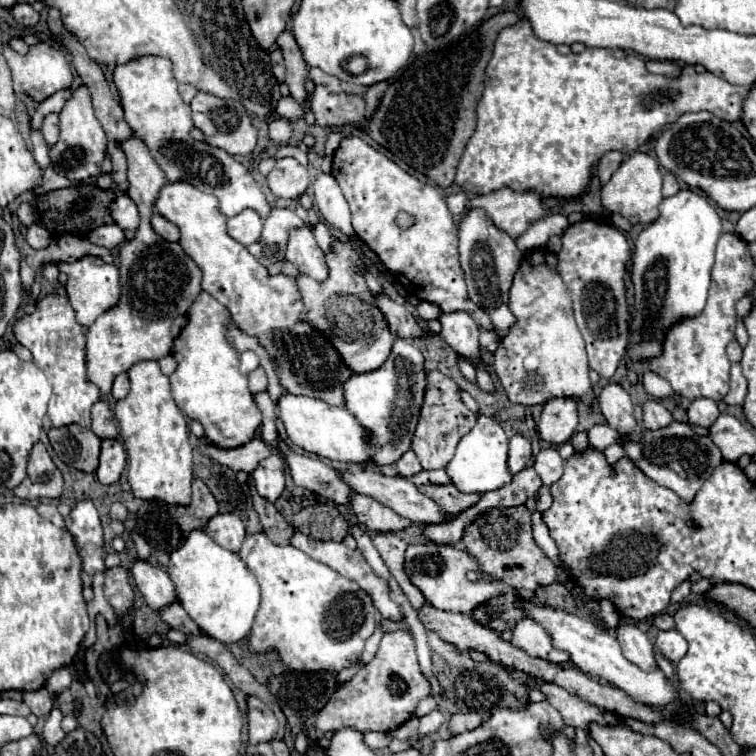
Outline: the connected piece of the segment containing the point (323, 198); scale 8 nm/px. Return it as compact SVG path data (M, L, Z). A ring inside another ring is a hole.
M322 173L316 181L314 181L314 197L316 197L316 205L322 213L322 217L334 227L338 229L342 235L346 235L348 239L354 239L354 229L350 223L350 209L348 203L338 187L338 183L334 181L332 175Z

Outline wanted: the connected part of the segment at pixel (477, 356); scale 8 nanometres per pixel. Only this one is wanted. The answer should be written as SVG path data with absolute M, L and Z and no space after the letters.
M442 313L442 339L458 355L466 357L476 369L476 381L482 389L492 389L492 379L482 363L480 343L478 343L478 325L468 313Z

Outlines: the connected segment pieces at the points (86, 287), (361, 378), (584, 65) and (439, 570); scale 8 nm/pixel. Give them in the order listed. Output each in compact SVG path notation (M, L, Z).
M82 257L76 263L62 263L60 271L68 275L66 293L76 311L76 319L80 325L90 327L98 315L102 315L110 305L118 303L120 281L118 281L118 267L102 261L100 257Z
M396 339L386 363L370 373L358 373L346 381L346 409L362 421L374 433L374 449L384 449L384 461L374 461L376 465L394 463L410 449L412 435L418 423L420 407L426 391L426 371L422 353L406 339Z
M520 19L516 25L510 25L506 29L502 29L502 33L498 35L496 43L494 43L494 55L486 67L486 87L484 87L484 95L478 103L476 115L478 115L478 125L474 135L470 137L462 157L460 157L460 165L456 171L456 183L470 193L476 195L486 195L492 193L494 189L502 189L506 185L510 185L512 189L534 189L536 193L542 193L546 197L578 197L586 191L588 183L590 183L590 175L592 175L592 165L596 165L600 161L600 157L608 151L622 151L622 153L632 153L636 151L640 145L644 145L650 137L654 137L656 133L660 133L666 125L674 123L680 115L690 113L690 111L710 111L716 117L722 117L724 121L738 121L742 117L742 105L744 99L748 95L748 87L740 87L740 85L730 85L728 81L724 81L722 77L716 77L708 71L704 73L696 73L696 69L692 65L684 65L680 69L678 77L666 77L666 75L654 75L644 67L644 59L630 53L624 59L616 59L614 53L610 49L584 49L582 53L576 55L560 55L556 51L554 43L542 41L532 33L530 21L528 19Z
M418 543L418 545L408 545L404 553L404 571L410 577L412 585L416 585L426 601L434 605L436 609L446 609L454 613L470 613L476 605L482 601L488 601L492 595L502 593L504 585L498 579L490 579L488 583L472 583L466 581L466 573L470 569L480 569L478 561L470 557L466 551L450 547L450 545L436 545L436 543Z

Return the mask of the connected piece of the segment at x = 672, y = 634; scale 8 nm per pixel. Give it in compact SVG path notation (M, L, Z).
M676 629L660 631L658 637L656 637L656 647L672 663L678 663L686 655L686 649L688 649L686 639Z

